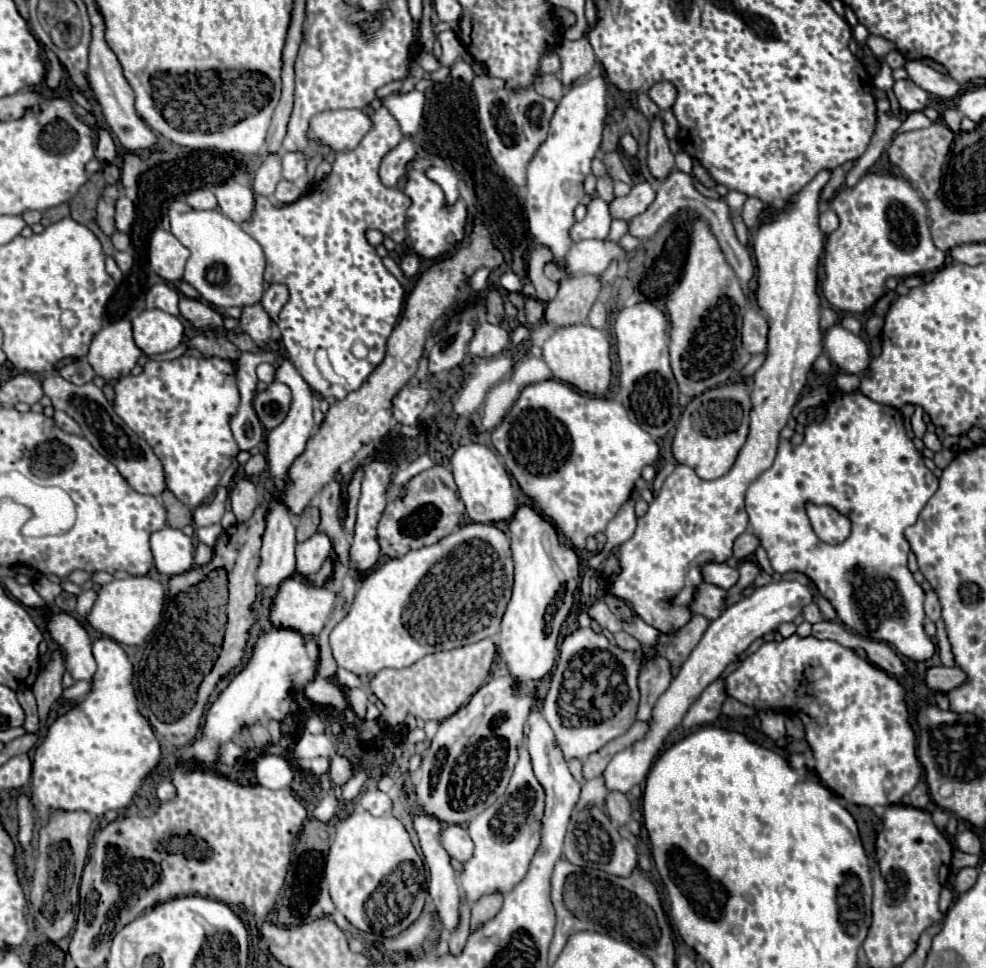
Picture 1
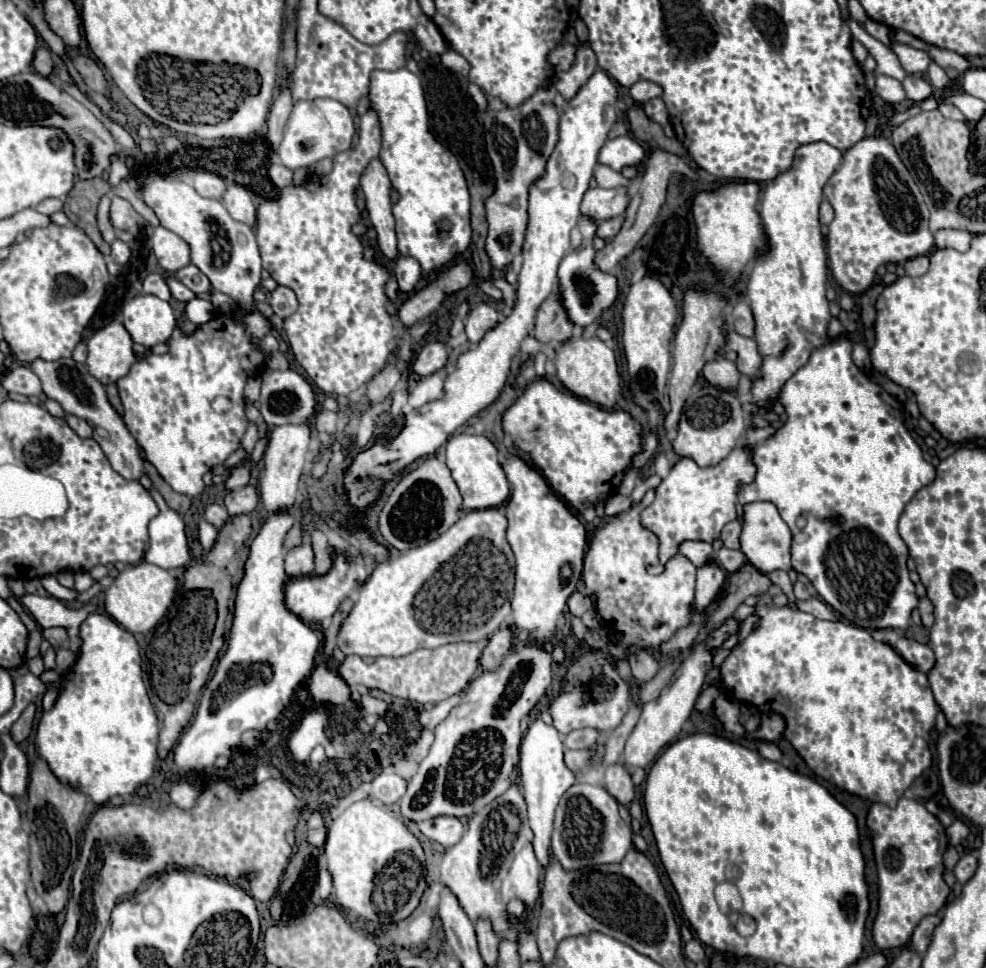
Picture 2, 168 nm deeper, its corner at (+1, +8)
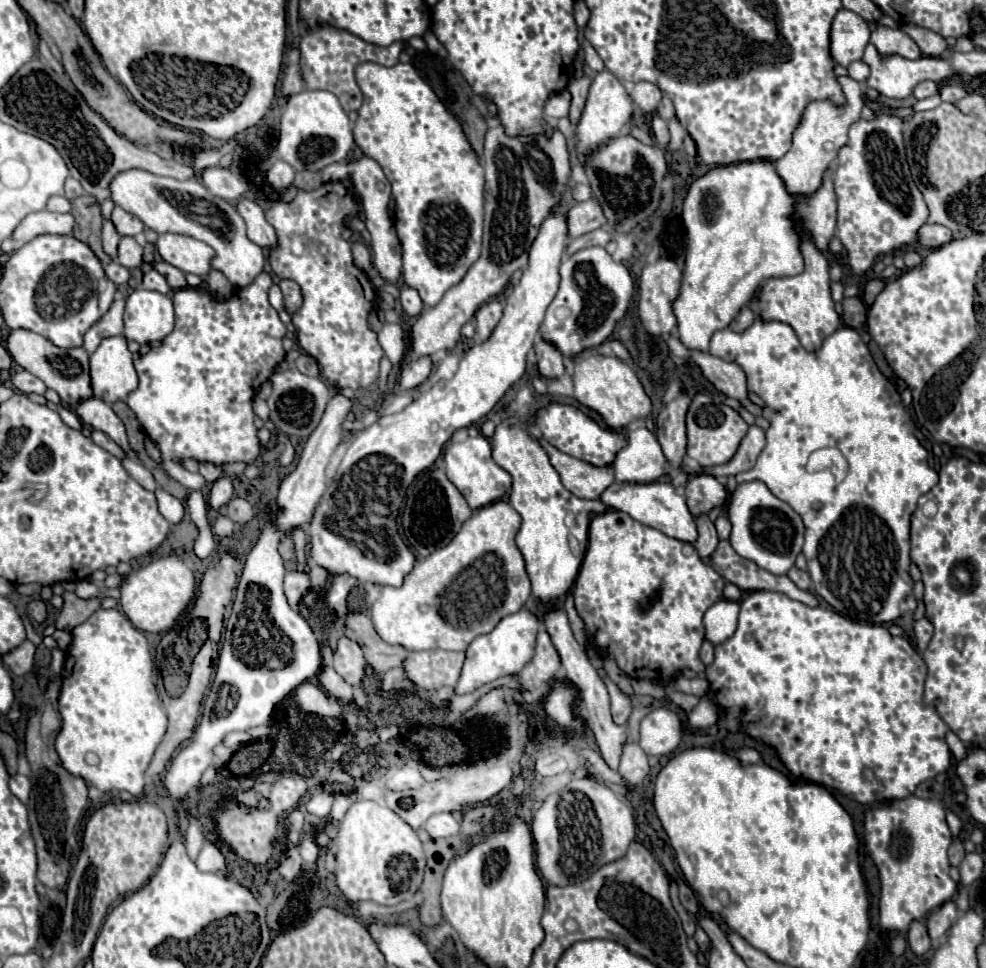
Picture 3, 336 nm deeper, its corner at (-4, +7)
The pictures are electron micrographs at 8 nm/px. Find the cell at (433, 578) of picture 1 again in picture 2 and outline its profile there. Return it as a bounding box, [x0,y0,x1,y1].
[337,508,515,656]

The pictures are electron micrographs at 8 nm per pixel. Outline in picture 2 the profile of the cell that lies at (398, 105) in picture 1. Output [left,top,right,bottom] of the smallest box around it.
[369,68,471,276]

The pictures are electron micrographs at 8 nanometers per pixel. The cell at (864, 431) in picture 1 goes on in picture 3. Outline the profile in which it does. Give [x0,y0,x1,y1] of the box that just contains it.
[710,319,938,625]

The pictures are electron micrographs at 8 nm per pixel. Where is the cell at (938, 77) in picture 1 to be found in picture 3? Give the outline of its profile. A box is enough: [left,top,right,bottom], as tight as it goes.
[872,27,922,59]

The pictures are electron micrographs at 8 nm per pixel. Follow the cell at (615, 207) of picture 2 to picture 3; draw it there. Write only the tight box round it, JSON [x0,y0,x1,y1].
[568,197,606,237]

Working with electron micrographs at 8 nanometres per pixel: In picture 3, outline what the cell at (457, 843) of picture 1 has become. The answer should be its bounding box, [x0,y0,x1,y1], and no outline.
[424,813,460,839]

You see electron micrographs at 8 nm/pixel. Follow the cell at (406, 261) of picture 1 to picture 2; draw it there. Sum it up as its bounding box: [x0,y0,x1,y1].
[395,256,421,292]

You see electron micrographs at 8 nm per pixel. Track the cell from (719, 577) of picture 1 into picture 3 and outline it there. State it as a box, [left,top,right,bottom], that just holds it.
[602,483,698,543]

